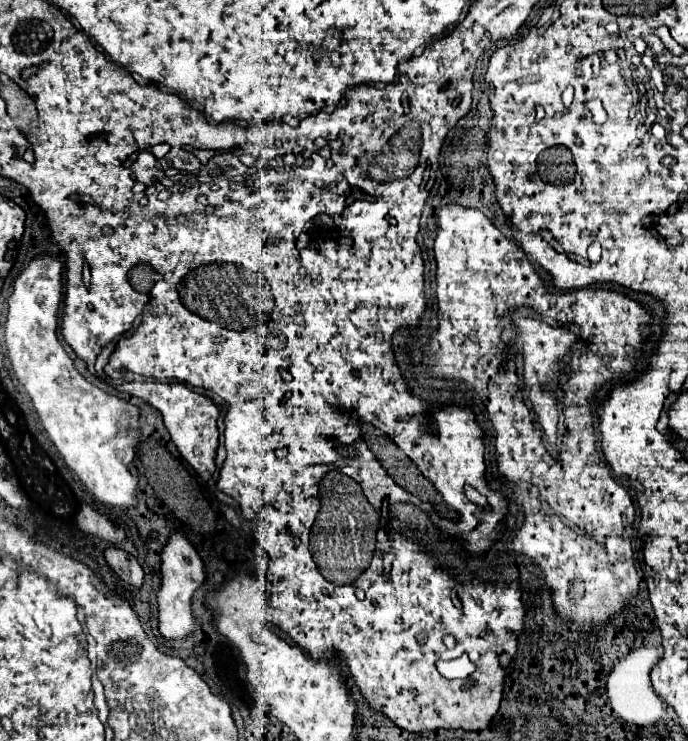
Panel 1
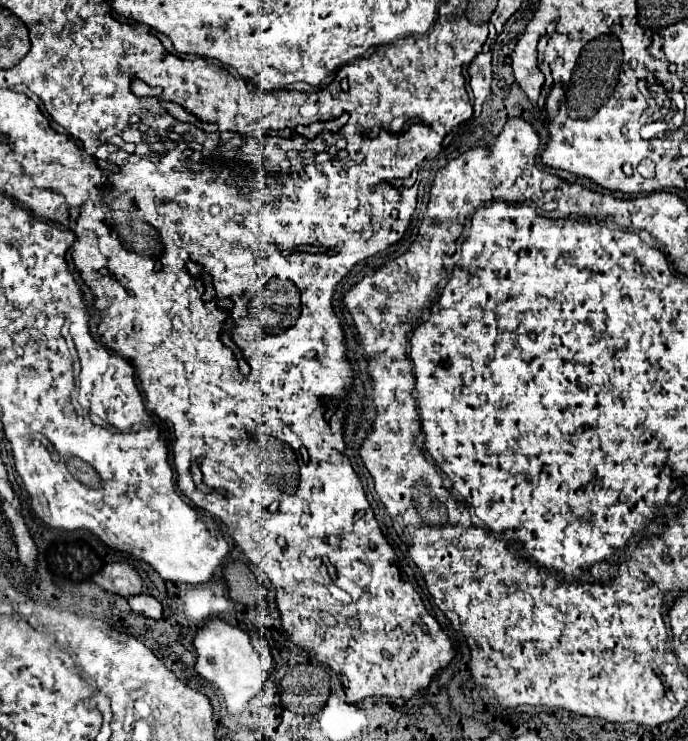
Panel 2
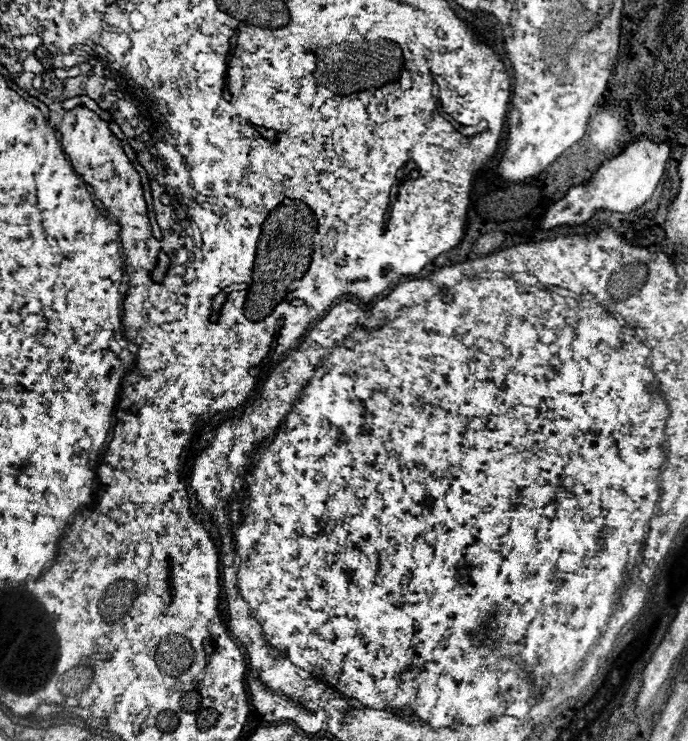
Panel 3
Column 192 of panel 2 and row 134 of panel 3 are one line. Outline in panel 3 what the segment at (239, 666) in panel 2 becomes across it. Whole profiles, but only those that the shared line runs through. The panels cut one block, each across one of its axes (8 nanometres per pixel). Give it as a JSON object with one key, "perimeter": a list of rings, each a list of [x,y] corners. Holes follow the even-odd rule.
{"perimeter":[[[640,134],[632,144],[628,144],[618,156],[608,158],[602,162],[602,166],[592,174],[592,178],[586,184],[572,186],[562,200],[552,204],[546,214],[538,220],[538,226],[548,230],[554,226],[574,226],[584,224],[592,218],[594,210],[614,210],[614,212],[632,212],[638,206],[642,206],[650,196],[654,194],[666,162],[670,156],[670,142],[652,142],[648,136]]]}

